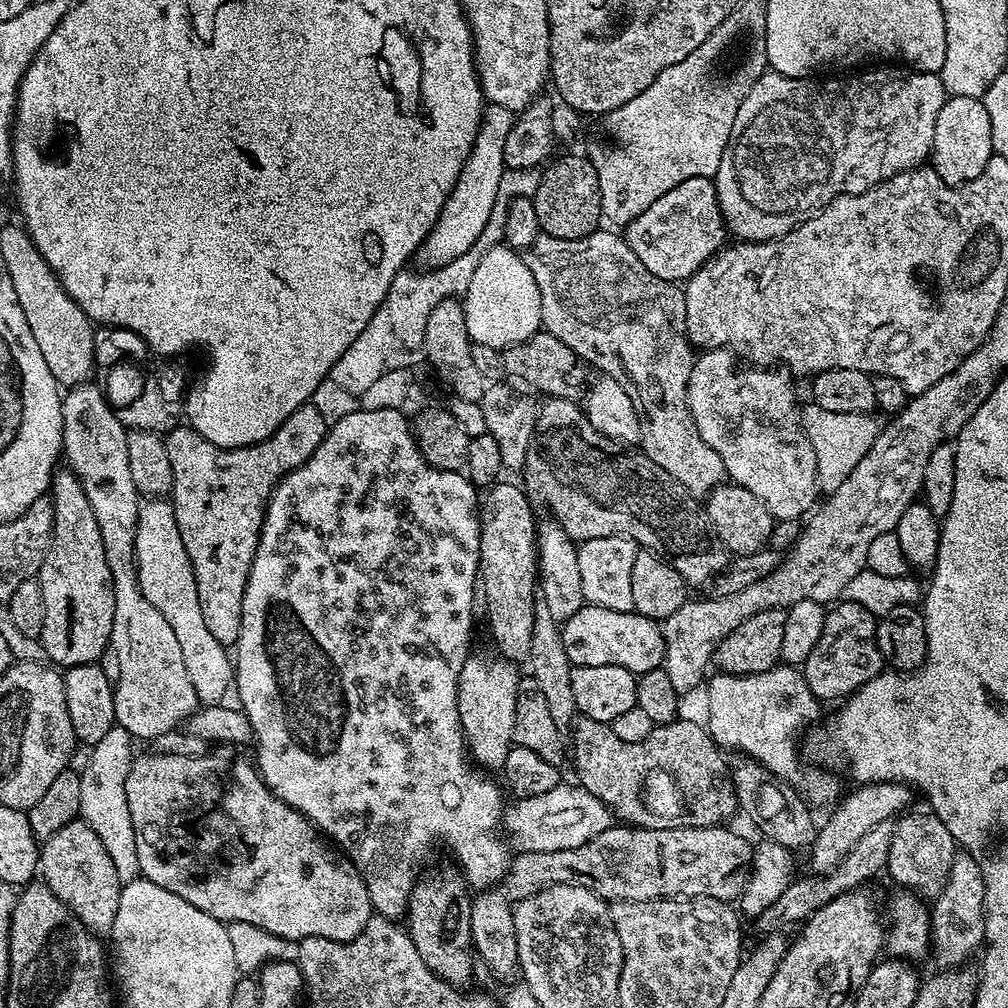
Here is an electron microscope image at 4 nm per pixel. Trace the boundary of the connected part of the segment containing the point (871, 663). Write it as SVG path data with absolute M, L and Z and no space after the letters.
M847 599L829 607L825 611L822 638L818 638L818 643L814 645L814 650L810 650L810 658L806 658L802 665L806 686L810 686L810 690L816 695L817 700L821 702L827 702L827 700L843 701L859 690L863 684L870 682L870 678L880 675L885 667L885 662L878 650L876 622L877 617L872 615L870 610L866 610L865 606L860 606L857 602Z

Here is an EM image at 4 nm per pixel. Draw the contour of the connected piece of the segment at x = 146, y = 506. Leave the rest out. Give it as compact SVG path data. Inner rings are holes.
M148 498L140 505L136 527L136 577L142 594L146 594L146 598L150 598L150 602L154 602L154 606L162 610L174 632L188 628L180 626L180 622L190 622L194 632L198 632L198 650L186 648L186 654L182 654L182 658L186 662L190 682L194 682L197 701L201 705L221 703L234 684L234 660L227 650L216 645L211 636L208 636L207 629L204 629L197 607L196 575L186 554L186 546L182 546L182 534L178 530L176 515L167 499Z

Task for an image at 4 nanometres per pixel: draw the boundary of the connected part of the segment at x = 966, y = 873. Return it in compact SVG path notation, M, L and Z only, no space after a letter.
M965 852L957 853L952 860L950 878L946 886L933 901L932 918L932 958L944 970L963 967L968 958L981 949L985 938L985 914L987 912L985 876L973 856Z

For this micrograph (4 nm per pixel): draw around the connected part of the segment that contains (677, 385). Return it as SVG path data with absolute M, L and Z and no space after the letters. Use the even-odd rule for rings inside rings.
M597 230L591 232L589 236L583 236L577 240L563 240L562 238L541 234L533 242L532 247L527 250L528 269L530 274L534 274L534 282L538 282L540 301L542 302L540 323L546 331L558 338L558 342L566 342L566 346L570 346L572 353L583 363L585 360L586 363L593 364L597 368L597 373L616 379L621 384L622 389L633 400L637 414L640 416L639 447L644 455L650 458L650 462L654 462L654 466L662 466L662 470L666 470L666 474L670 474L670 478L680 476L677 482L682 487L688 484L688 487L685 488L686 490L692 488L692 476L696 476L696 480L700 480L700 476L716 476L716 481L721 485L725 483L728 474L726 466L719 454L714 450L710 450L710 446L706 446L706 442L702 442L702 434L698 434L698 428L694 426L694 418L690 414L690 406L688 405L688 383L690 382L690 370L694 359L694 346L684 333L686 302L684 301L683 291L675 283L650 274L650 270L646 270L646 266L642 266L642 262L638 262L638 254L634 254L634 250L630 250L630 246L625 242L623 235L617 234L612 230L608 230L610 232L604 231ZM676 432L684 432L684 448L688 448L688 452L696 452L696 448L700 448L700 460L696 460L696 464L692 464L692 460L684 460L684 452L680 452L680 448L676 448L676 440L672 440L672 436L676 436ZM672 464L680 464L680 468L684 468L684 464L688 464L688 468L696 468L696 472L672 472Z

